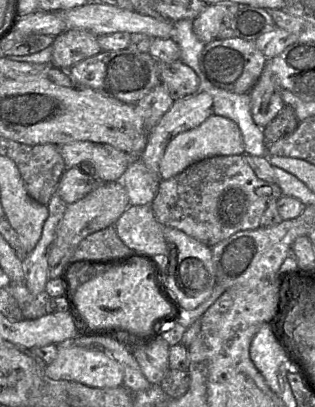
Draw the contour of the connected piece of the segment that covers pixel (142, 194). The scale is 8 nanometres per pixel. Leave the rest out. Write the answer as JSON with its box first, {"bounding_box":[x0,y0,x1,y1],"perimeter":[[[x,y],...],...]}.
{"bounding_box":[120,158,159,205],"perimeter":[[[135,158],[120,182],[125,187],[130,205],[151,204],[159,188],[158,177],[151,172],[141,158]]]}

